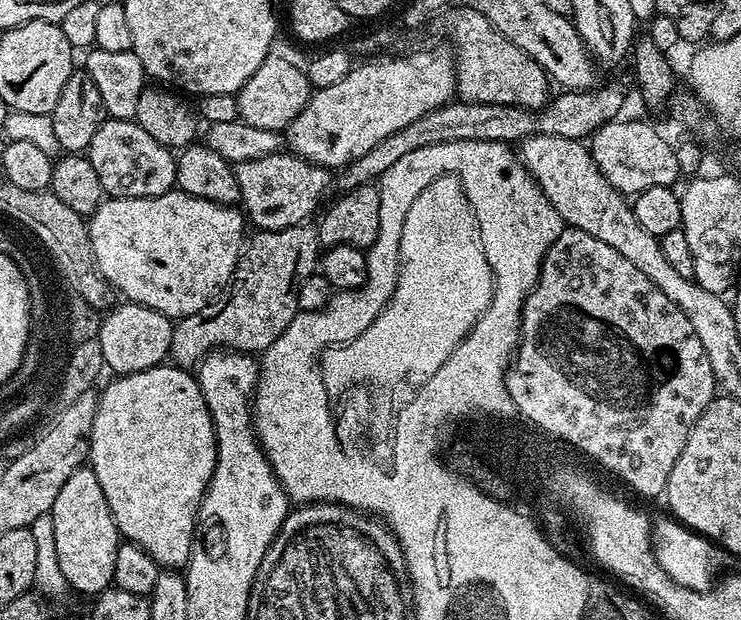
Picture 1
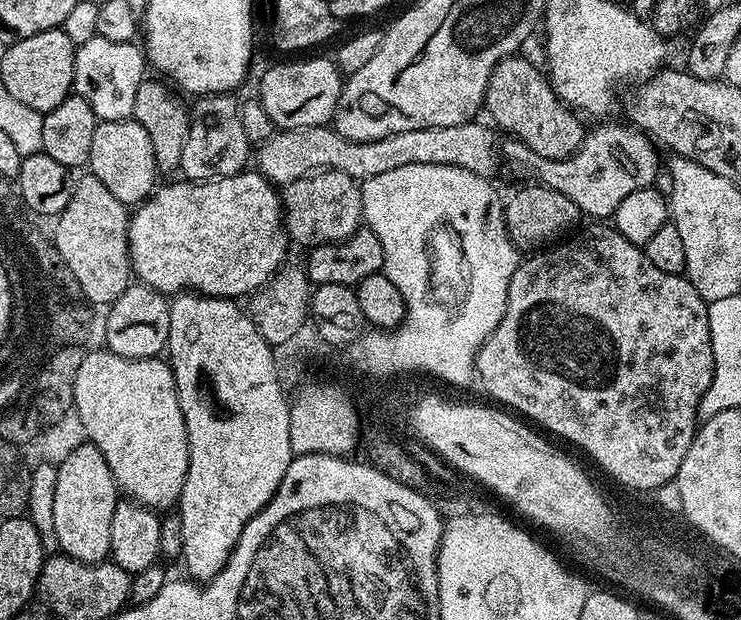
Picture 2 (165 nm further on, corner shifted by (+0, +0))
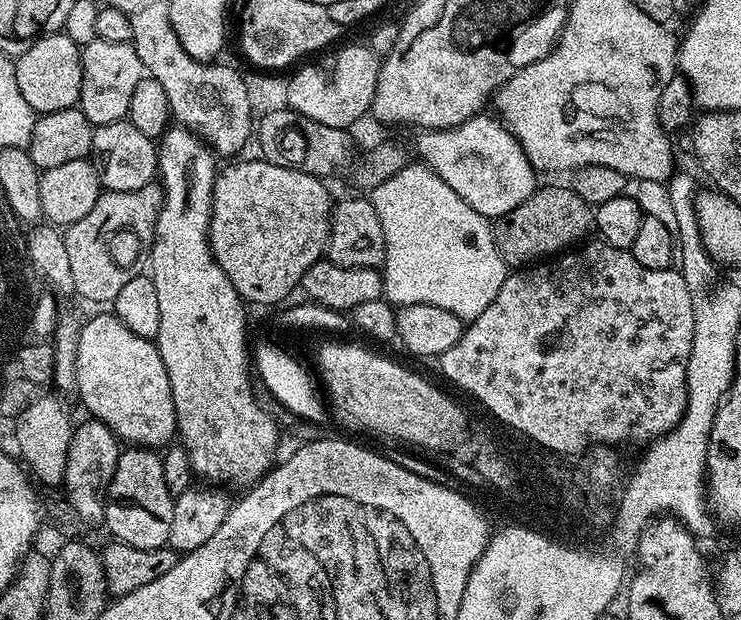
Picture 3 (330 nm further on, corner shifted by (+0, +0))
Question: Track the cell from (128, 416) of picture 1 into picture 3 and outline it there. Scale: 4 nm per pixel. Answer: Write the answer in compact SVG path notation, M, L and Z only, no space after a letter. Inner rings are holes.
M114 314L92 316L80 325L76 392L81 402L88 407L87 415L110 426L116 439L121 442L138 448L160 450L177 439L174 398L170 390L168 371L162 362L160 352L153 341L134 334L134 330L126 330L126 326L122 326L122 322Z

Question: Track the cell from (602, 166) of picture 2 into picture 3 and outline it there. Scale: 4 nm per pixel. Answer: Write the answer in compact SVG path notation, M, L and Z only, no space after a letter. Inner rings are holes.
M495 115L471 116L457 128L424 130L417 136L420 136L416 140L416 152L420 155L417 157L446 182L466 206L474 206L478 214L489 218L510 214L514 206L522 206L538 187L536 169L526 158L515 134L509 132Z

